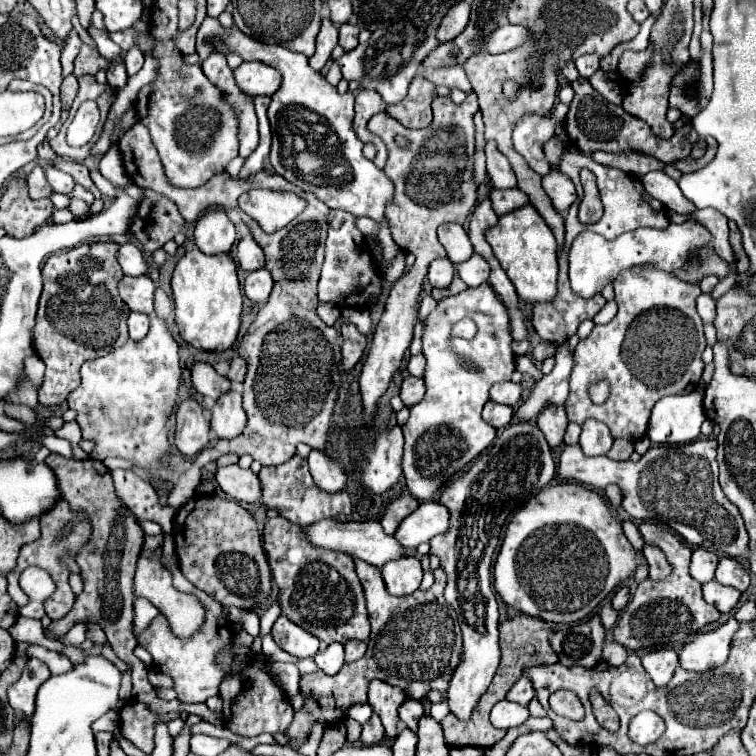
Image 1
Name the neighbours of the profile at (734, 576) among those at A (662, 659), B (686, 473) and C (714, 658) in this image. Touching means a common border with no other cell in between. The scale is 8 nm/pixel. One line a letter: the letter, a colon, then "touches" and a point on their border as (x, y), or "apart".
A: apart
B: touches (728, 556)
C: apart

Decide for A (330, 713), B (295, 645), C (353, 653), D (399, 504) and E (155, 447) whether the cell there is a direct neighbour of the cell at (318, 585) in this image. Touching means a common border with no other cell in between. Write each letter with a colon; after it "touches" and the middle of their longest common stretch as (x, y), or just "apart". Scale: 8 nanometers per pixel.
A: touches (364, 598)
B: touches (303, 628)
C: touches (355, 639)
D: apart
E: apart

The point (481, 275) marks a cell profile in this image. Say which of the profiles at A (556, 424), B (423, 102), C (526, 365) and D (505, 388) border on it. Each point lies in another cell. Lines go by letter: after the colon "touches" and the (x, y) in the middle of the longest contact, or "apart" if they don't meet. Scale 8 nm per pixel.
A: apart
B: apart
C: apart
D: apart

